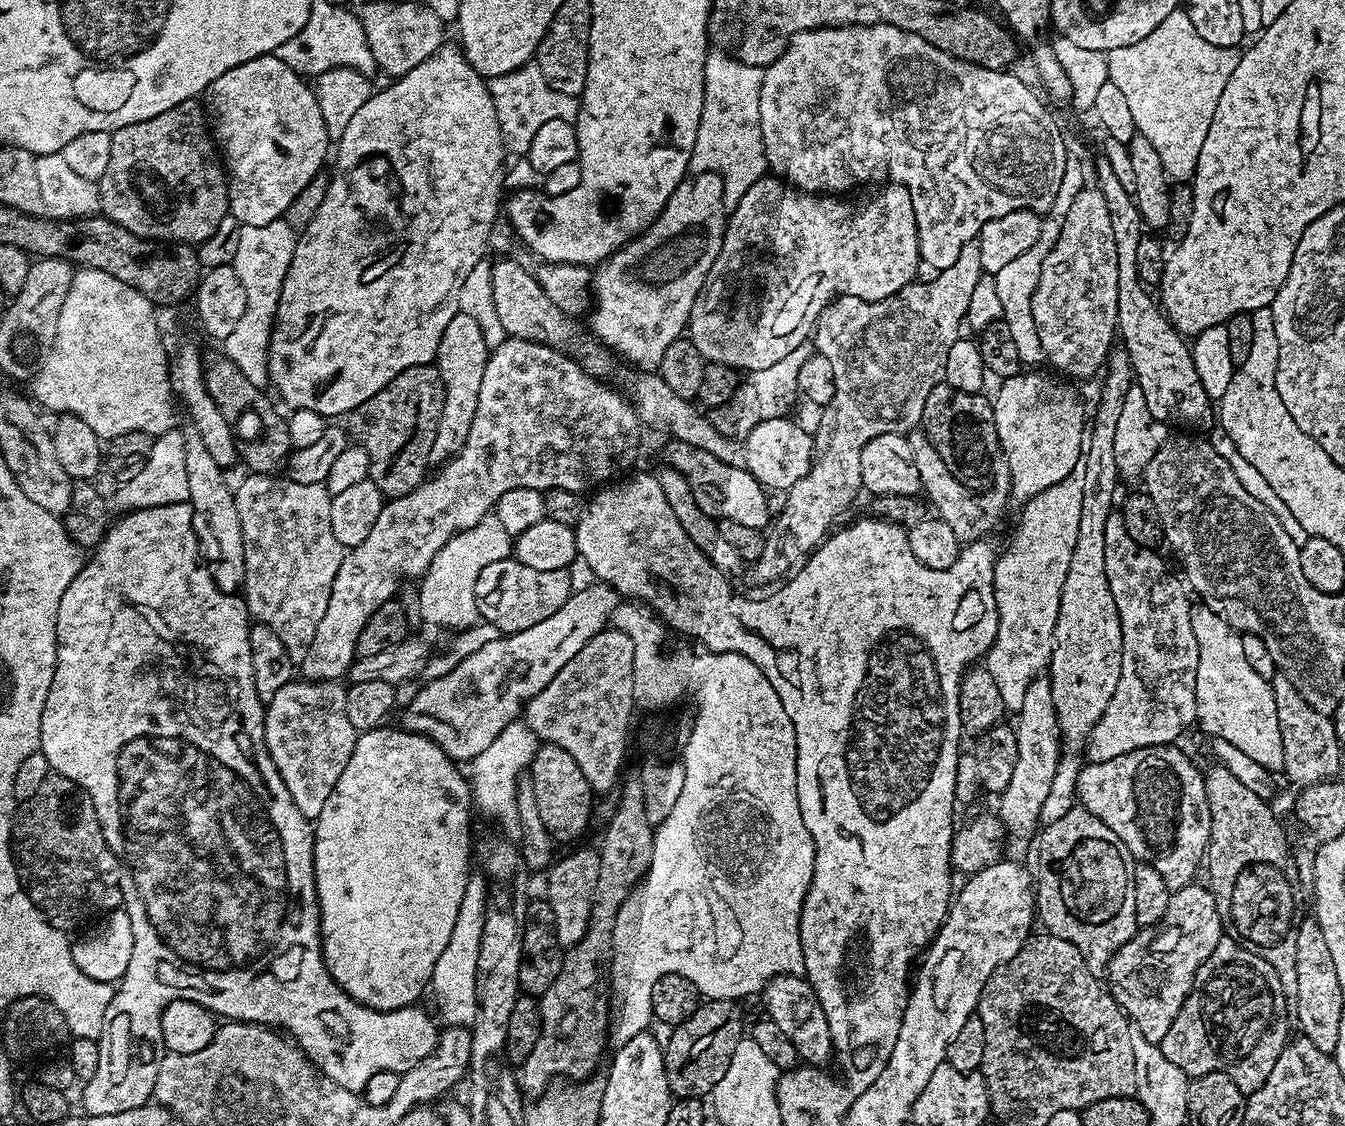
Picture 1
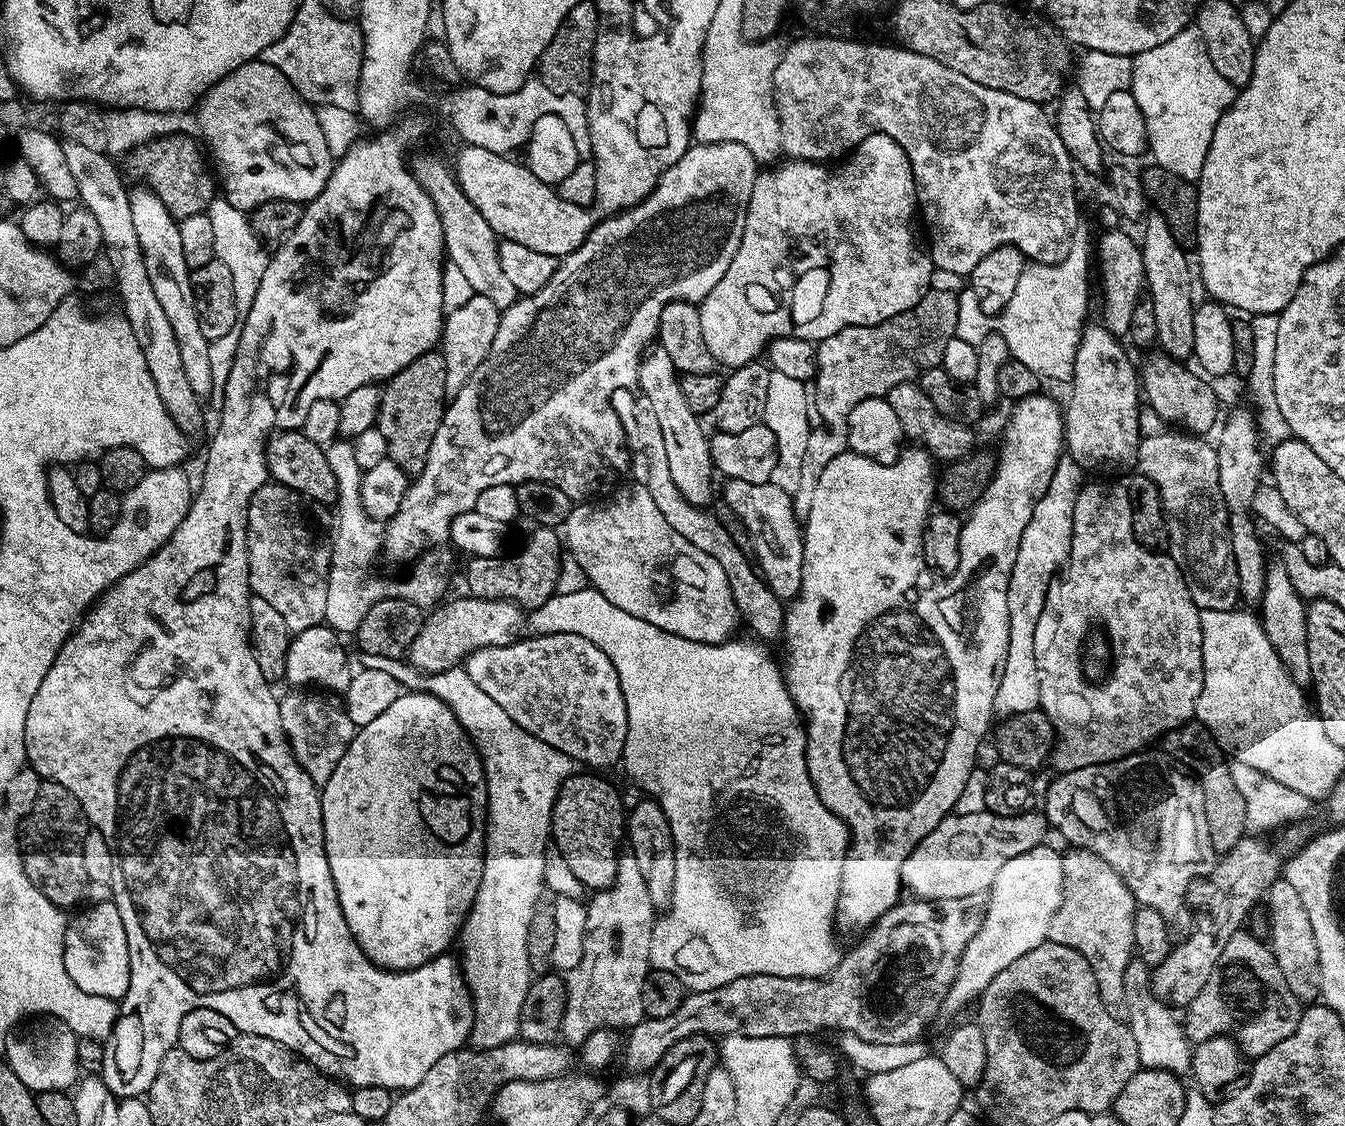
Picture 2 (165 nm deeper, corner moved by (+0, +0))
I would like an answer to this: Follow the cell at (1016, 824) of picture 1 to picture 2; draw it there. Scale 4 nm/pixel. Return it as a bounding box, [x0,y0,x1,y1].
[1034,480,1204,773]

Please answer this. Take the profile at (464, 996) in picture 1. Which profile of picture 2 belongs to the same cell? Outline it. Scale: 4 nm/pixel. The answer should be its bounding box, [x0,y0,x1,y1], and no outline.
[419,666,574,1048]

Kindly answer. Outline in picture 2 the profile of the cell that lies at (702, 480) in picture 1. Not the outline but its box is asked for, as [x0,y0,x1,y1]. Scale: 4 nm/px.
[723,479,804,602]

